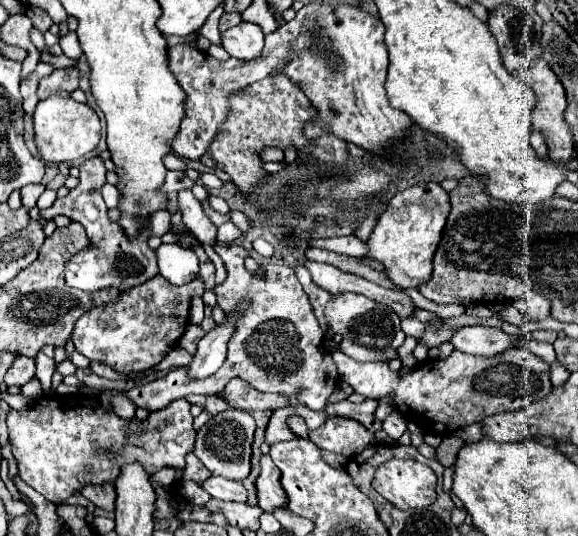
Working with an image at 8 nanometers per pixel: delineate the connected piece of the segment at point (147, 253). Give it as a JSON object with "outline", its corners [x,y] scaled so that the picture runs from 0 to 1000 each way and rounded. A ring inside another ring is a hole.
{"outline":[[[173,291],[145,299],[138,306],[135,347],[128,354],[121,354],[118,366],[100,369],[93,377],[93,384],[87,384],[83,392],[73,392],[73,407],[69,407],[69,418],[76,418],[76,410],[83,410],[83,407],[111,399],[121,410],[138,414],[149,425],[156,459],[149,459],[145,466],[138,466],[114,489],[114,530],[121,530],[125,537],[145,541],[145,545],[170,545],[180,537],[225,541],[225,537],[242,534],[253,522],[266,519],[273,511],[273,493],[270,493],[270,470],[256,459],[256,448],[263,440],[287,437],[291,422],[294,422],[294,410],[287,410],[287,422],[263,418],[256,425],[246,425],[246,433],[239,433],[235,444],[218,440],[218,429],[208,418],[190,414],[190,407],[187,407],[187,388],[176,369],[176,347],[183,343],[183,321],[187,317]]]}

